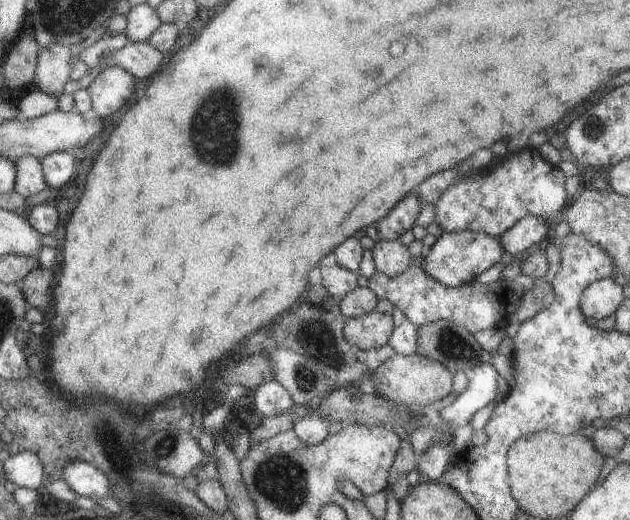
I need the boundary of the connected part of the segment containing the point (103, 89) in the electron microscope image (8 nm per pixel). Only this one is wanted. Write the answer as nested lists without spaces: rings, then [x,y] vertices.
[[[108,66],[87,87],[91,109],[89,114],[103,120],[129,104],[140,93],[138,80],[118,66]]]

